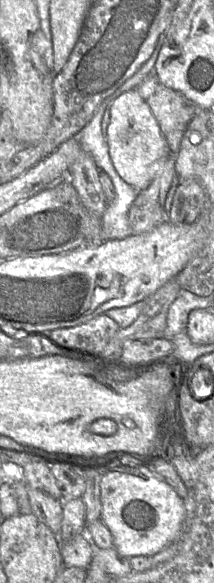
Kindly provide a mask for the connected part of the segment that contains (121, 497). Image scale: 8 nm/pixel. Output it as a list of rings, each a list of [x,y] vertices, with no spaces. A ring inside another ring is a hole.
[[[111,461],[102,467],[101,520],[109,528],[113,545],[124,557],[152,557],[174,542],[185,519],[184,500],[146,466]]]

